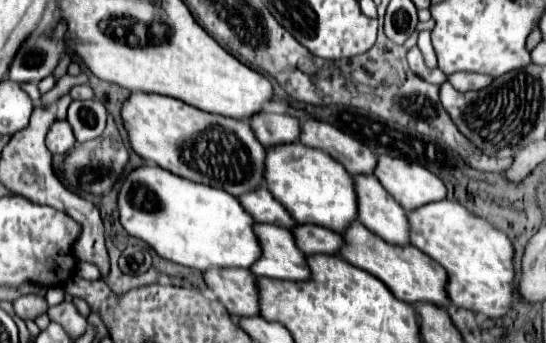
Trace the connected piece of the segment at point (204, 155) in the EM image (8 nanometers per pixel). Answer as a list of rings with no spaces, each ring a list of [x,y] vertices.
[[[134,92],[126,100],[122,118],[134,152],[176,176],[226,190],[236,198],[264,182],[266,148],[242,120],[208,114],[182,100],[144,92]]]

